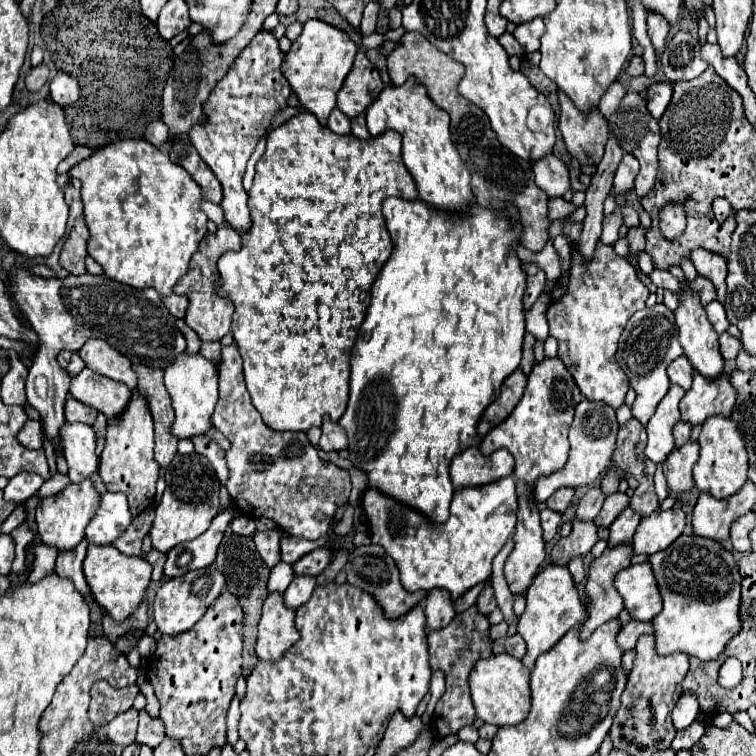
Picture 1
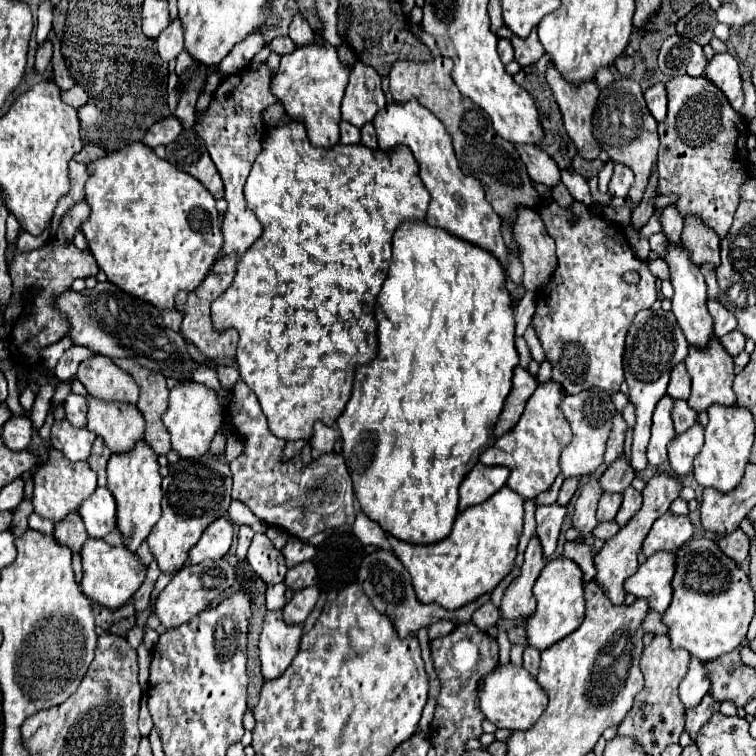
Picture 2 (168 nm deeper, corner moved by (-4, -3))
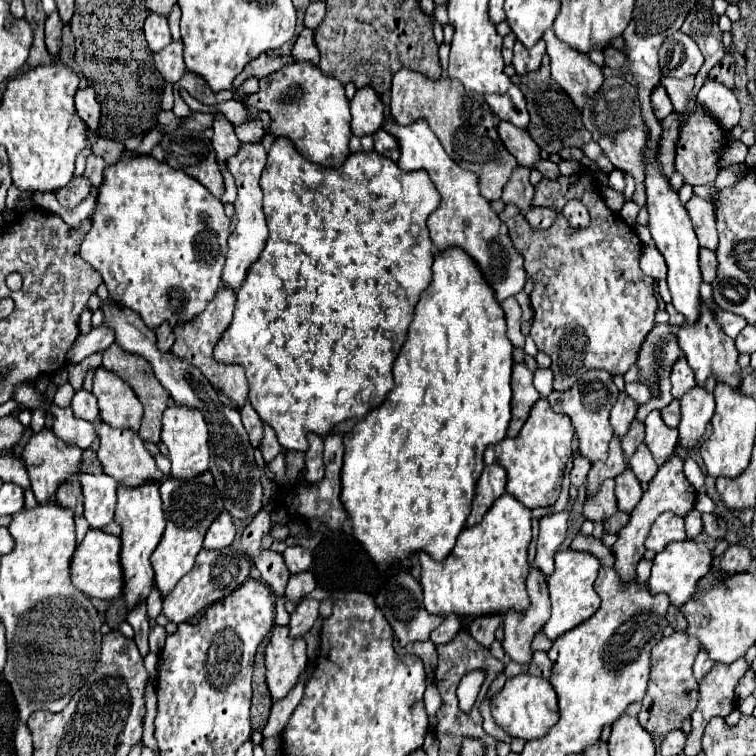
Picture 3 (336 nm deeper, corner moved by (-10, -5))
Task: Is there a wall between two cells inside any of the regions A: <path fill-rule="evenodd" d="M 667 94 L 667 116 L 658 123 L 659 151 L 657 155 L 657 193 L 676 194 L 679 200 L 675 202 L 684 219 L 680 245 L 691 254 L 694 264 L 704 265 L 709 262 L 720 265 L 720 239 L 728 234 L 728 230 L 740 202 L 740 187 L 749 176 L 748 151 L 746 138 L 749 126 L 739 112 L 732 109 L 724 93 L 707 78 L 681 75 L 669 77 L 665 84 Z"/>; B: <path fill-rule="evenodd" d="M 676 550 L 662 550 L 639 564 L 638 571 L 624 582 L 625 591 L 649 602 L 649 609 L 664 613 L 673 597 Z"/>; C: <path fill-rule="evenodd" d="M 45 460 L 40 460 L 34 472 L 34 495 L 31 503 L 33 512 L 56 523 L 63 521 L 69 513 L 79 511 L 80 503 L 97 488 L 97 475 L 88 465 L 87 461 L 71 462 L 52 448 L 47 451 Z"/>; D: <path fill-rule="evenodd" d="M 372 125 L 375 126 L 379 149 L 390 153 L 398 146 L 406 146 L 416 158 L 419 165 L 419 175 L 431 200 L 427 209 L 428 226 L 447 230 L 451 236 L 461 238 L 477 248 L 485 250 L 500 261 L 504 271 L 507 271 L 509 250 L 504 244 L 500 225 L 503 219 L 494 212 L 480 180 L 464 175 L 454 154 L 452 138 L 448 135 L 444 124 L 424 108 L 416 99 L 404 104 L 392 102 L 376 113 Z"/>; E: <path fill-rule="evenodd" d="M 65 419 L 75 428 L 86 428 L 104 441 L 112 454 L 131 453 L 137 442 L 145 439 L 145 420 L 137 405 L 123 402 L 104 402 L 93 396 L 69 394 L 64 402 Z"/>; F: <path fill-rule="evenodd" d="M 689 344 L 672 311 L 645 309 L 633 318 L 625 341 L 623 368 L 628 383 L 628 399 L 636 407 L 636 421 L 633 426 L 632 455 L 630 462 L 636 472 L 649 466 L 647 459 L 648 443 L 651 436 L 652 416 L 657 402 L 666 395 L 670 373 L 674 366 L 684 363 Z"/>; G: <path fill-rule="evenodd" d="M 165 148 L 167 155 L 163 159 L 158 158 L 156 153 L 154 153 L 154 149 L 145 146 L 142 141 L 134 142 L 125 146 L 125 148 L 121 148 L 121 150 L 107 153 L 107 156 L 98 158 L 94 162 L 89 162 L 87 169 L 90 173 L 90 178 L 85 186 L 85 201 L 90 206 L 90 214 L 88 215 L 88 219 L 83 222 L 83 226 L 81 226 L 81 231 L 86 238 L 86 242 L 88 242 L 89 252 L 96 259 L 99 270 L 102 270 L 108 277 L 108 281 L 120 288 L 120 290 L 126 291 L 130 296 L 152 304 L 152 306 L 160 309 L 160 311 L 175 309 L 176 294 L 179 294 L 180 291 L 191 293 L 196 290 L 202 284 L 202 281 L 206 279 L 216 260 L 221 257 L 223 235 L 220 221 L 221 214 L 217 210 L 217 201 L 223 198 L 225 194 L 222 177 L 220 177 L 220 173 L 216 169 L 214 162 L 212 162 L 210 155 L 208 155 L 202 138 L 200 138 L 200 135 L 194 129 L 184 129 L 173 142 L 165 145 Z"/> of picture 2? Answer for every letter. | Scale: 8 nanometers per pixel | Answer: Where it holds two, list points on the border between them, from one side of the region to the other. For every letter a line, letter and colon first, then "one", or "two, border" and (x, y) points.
A: two, border (685, 217), (690, 213), (695, 214), (712, 228), (720, 238)
B: one
C: one
D: one
E: two, border (87, 397), (88, 406), (85, 427)
F: one
G: two, border (164, 159), (192, 175), (216, 201)

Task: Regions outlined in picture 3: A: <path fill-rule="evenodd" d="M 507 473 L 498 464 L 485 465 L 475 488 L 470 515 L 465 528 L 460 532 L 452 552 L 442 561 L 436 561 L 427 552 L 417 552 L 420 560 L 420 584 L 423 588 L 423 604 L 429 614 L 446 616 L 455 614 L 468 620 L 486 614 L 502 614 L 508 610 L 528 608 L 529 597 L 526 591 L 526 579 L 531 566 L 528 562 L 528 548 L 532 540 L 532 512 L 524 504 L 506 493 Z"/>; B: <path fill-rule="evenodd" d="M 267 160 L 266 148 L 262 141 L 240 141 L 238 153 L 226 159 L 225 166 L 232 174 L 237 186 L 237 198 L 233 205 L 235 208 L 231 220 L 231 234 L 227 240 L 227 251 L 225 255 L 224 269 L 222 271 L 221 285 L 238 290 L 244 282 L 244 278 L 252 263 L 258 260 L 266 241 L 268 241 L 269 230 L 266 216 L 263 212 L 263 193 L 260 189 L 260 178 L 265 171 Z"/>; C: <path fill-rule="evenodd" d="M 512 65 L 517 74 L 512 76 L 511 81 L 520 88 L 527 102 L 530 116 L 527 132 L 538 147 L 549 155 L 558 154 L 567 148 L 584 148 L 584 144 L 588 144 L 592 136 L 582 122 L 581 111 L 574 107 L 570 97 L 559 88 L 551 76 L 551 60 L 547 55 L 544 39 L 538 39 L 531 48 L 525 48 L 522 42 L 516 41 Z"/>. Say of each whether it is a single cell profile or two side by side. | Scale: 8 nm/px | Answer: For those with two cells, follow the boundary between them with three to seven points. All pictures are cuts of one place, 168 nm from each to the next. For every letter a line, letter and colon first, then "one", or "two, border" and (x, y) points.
A: two, border (505, 493), (486, 510), (478, 523), (466, 526)
B: one
C: two, border (546, 55), (535, 69), (517, 74)

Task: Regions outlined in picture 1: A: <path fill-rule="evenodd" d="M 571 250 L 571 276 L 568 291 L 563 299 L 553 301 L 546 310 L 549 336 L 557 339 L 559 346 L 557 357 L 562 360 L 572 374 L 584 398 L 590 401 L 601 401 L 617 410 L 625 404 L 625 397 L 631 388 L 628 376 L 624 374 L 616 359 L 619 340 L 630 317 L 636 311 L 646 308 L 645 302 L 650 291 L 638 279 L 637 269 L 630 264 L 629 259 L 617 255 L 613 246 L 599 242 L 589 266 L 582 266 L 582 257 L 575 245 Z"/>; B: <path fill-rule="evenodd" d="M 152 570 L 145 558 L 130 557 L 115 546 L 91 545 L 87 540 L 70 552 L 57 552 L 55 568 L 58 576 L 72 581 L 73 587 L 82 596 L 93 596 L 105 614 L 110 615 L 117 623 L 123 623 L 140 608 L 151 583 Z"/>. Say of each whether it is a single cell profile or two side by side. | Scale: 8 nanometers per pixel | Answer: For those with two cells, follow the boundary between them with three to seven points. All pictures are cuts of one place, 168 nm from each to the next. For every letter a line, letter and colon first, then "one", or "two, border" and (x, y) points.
A: one
B: two, border (89, 544), (86, 547), (85, 557), (82, 561), (82, 572), (92, 595)

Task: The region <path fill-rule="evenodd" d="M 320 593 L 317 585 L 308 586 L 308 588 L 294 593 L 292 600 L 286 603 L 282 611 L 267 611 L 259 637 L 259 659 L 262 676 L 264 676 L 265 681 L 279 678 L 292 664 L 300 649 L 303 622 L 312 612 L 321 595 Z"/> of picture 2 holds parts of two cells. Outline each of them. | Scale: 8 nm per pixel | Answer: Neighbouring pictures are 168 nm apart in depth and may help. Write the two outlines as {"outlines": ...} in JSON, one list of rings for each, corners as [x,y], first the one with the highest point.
{"outlines":[[[[317,585],[308,586],[294,593],[292,600],[286,603],[281,611],[284,622],[291,625],[303,625],[317,603],[320,593]]],[[[280,610],[267,611],[259,637],[259,659],[265,681],[279,678],[299,652],[303,625],[286,624]]]]}

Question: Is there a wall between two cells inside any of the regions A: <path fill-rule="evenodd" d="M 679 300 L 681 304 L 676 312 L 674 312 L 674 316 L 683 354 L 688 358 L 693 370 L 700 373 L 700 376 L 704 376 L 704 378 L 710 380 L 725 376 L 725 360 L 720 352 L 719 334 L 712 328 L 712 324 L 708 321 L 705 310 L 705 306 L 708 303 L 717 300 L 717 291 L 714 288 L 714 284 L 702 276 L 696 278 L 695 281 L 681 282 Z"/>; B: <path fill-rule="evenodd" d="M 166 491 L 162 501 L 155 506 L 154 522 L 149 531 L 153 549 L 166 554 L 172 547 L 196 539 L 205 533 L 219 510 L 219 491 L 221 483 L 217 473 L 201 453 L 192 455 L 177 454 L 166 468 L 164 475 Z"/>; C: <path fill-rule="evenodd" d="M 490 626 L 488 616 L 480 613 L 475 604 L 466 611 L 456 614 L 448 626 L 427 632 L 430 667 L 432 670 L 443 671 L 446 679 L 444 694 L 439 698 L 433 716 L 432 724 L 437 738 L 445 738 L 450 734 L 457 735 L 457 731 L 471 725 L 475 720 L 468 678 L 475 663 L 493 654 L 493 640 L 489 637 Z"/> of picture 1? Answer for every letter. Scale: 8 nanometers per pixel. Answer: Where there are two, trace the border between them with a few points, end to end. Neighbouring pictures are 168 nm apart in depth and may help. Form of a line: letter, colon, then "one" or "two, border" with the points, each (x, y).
A: two, border (687, 282), (686, 286), (704, 306)
B: one
C: one

